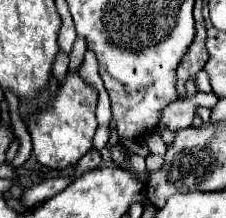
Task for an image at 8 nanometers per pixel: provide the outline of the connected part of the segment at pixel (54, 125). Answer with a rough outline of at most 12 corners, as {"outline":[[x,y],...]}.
{"outline":[[67,73],[31,115],[37,161],[75,165],[93,147],[97,91]]}

